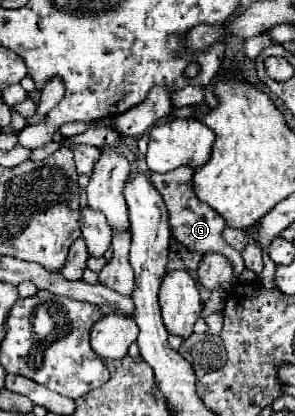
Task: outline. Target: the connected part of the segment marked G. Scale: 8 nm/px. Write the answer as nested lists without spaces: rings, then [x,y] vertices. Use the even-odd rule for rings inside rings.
[[[178,167],[174,171],[168,173],[152,173],[150,179],[154,183],[154,187],[160,191],[166,207],[168,207],[168,223],[172,229],[172,235],[176,241],[180,241],[188,251],[206,255],[206,253],[220,253],[226,255],[234,267],[236,277],[240,277],[240,273],[244,271],[244,261],[242,255],[238,251],[234,251],[222,237],[222,231],[226,229],[226,221],[224,217],[220,217],[210,205],[200,203],[196,191],[194,191],[194,183],[192,183],[192,169],[190,167]]]

